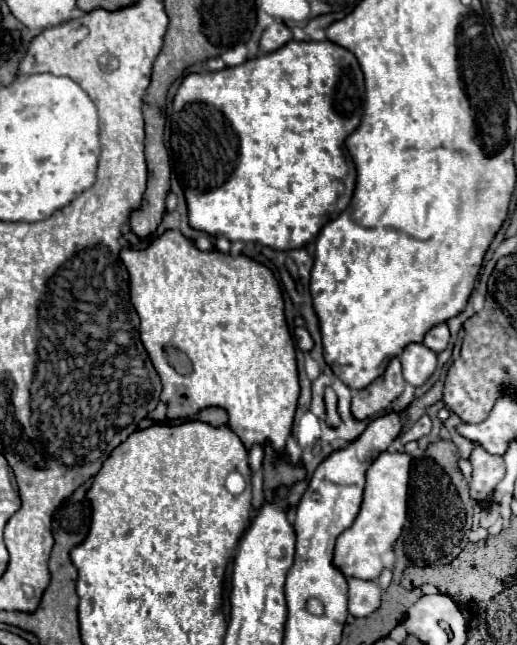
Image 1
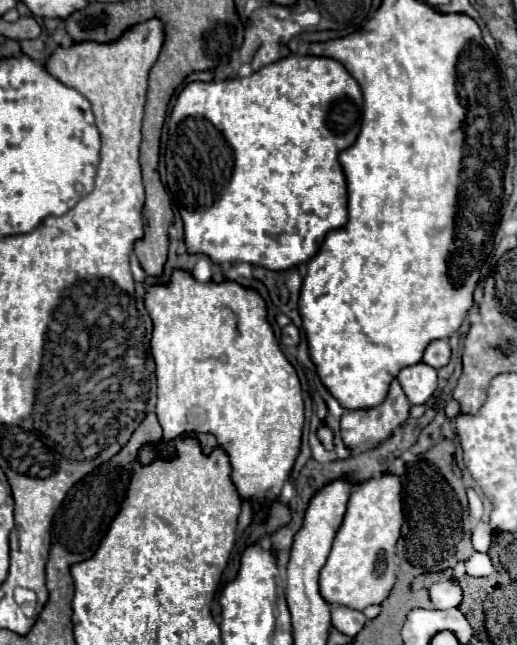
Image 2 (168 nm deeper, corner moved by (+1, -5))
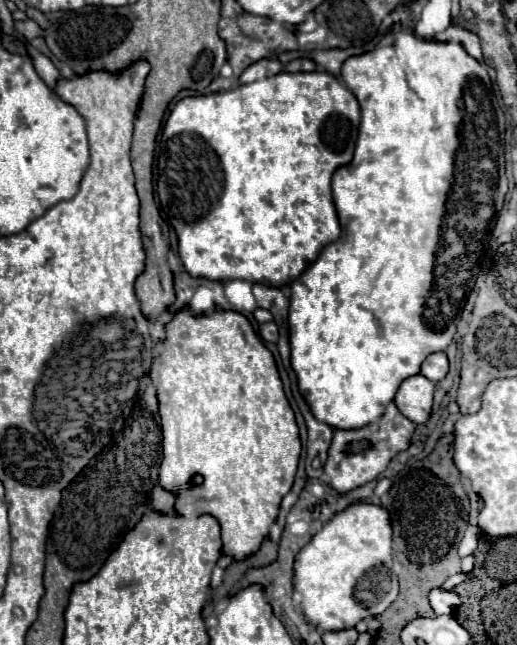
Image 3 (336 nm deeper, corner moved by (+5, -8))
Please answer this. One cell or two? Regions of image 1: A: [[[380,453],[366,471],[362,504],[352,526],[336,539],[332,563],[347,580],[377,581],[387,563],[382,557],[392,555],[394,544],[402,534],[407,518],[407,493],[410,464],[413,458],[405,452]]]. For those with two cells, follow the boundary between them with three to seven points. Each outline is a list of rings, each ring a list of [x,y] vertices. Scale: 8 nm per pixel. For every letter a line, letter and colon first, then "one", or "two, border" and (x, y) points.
A: one

